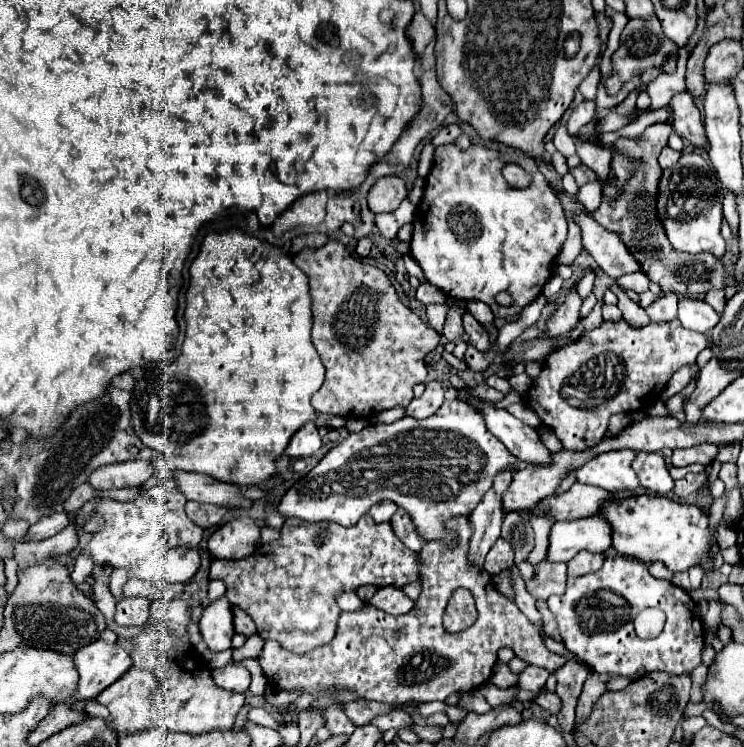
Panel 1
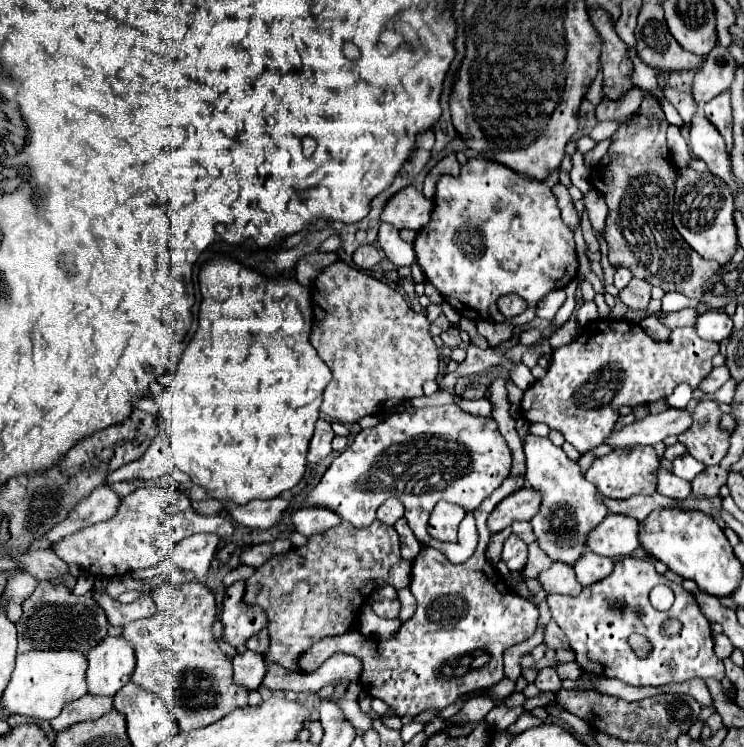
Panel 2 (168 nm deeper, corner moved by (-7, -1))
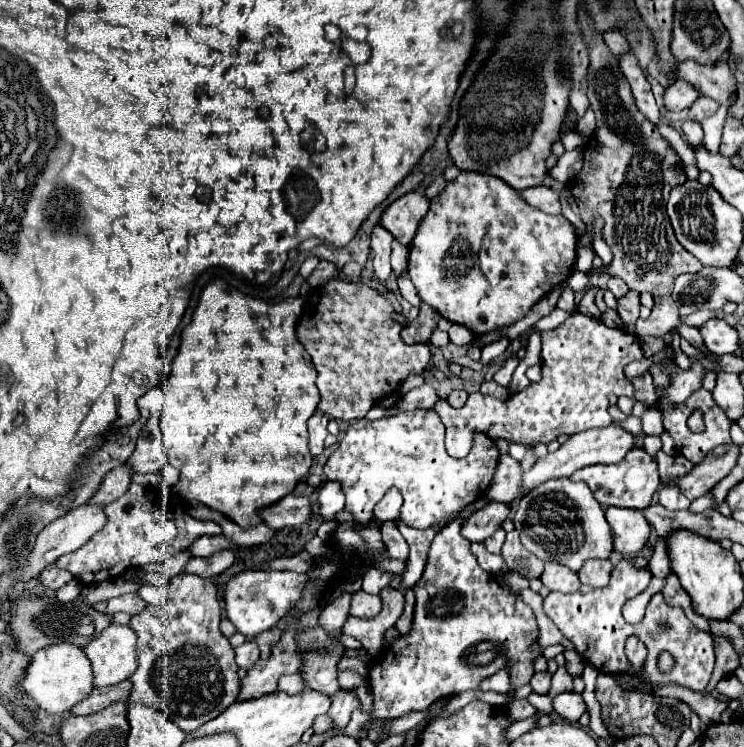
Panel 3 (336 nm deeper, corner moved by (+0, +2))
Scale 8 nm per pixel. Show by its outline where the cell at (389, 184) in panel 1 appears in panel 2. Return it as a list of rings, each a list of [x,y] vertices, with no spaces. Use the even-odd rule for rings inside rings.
[[[406,187],[398,191],[382,211],[382,221],[394,223],[396,229],[412,229],[420,231],[432,213],[432,201],[426,199],[414,187]]]

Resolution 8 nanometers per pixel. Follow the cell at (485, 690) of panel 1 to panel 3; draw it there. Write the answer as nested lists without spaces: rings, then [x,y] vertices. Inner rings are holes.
[[[535,672],[529,684],[531,684],[533,692],[537,692],[537,694],[547,694],[549,684],[551,684],[551,674],[549,674],[549,672]]]

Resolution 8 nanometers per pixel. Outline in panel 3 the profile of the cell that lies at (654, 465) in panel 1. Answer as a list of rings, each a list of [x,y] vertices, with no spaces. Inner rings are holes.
[[[665,484],[659,490],[659,504],[663,504],[669,510],[677,510],[687,508],[691,502],[689,498],[685,498],[685,494],[681,494],[681,488],[677,484]]]

